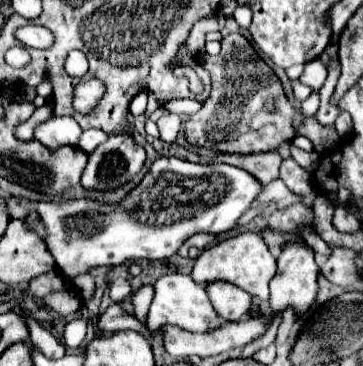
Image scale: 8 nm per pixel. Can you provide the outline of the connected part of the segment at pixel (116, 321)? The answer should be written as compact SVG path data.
M119 303L107 307L107 311L97 319L97 327L103 331L123 331L123 329L133 329L139 331L147 337L147 327L135 319L135 315L125 313Z

